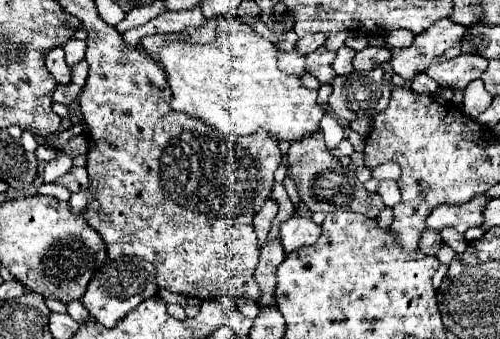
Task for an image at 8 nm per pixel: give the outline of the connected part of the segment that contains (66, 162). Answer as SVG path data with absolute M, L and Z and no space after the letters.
M61 155L61 157L57 157L55 161L51 161L51 163L47 163L47 167L45 167L45 175L43 175L43 179L47 181L47 183L51 183L51 181L55 181L57 177L61 177L61 175L65 175L69 169L71 169L71 157L67 157L67 155Z

